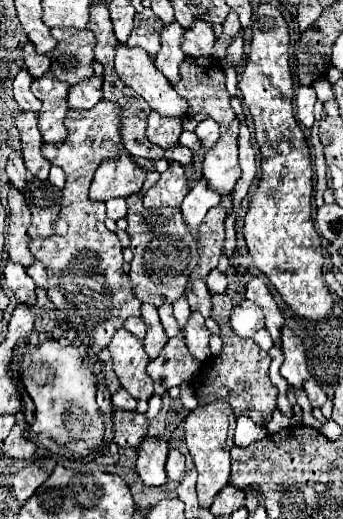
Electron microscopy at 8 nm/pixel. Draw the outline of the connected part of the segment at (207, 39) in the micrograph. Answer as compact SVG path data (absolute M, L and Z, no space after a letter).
M196 20L194 28L186 30L184 34L184 42L182 42L182 50L186 56L212 56L212 48L214 48L216 36L210 28L208 22L204 20Z

